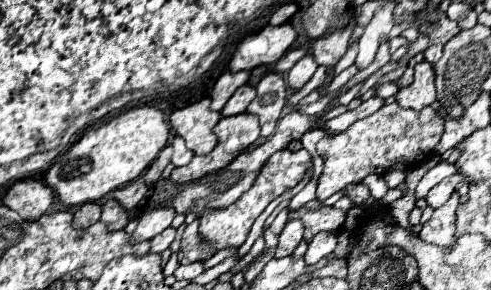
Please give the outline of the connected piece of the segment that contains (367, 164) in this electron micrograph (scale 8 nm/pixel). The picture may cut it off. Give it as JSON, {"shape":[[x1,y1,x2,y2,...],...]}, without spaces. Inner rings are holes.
{"shape":[[398,103,384,105,366,117,350,125,344,133,338,133,336,137,322,139,316,145,318,155,324,159,324,171,318,179,318,191,316,197,320,201,328,199,330,195,342,191,350,183,358,183,366,175,384,175,390,169,402,169,406,161,406,169,416,167,418,163,426,161,432,155,434,145,438,143,440,135,444,131,444,119,440,119,432,107,426,107,422,111,412,111,406,107,400,107]]}

